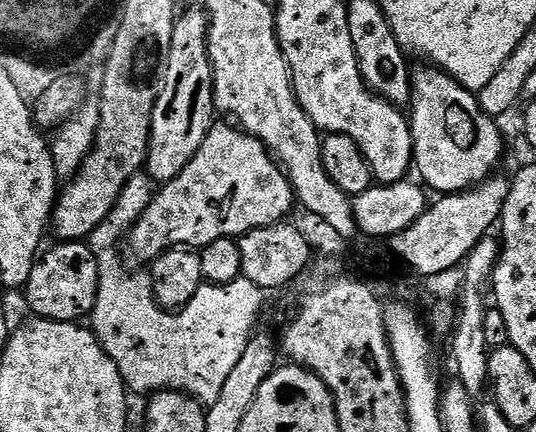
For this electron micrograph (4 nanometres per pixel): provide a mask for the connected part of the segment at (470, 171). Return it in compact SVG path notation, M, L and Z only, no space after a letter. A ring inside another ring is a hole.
M424 67L418 72L416 69L411 76L413 116L411 112L408 121L413 135L415 172L437 194L456 194L476 189L478 184L485 183L498 171L497 163L505 148L505 140L497 129L498 121L486 116L480 99L453 77L436 67Z

